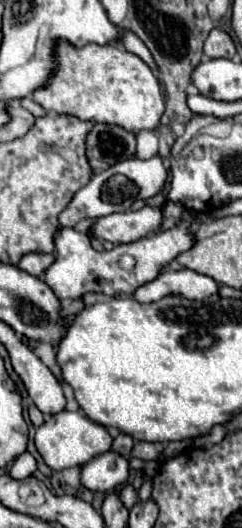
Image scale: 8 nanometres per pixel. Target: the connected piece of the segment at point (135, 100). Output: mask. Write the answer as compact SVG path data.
M61 42L57 46L57 58L59 58L59 70L49 80L49 86L41 88L33 94L35 102L41 104L47 112L69 114L69 116L75 116L75 118L87 120L87 122L115 124L133 134L139 134L141 130L159 128L159 120L165 110L161 86L157 82L157 76L151 72L151 68L139 56L127 52L121 46L113 46L113 44L107 44L107 46L87 44L85 48L73 48L67 42Z

